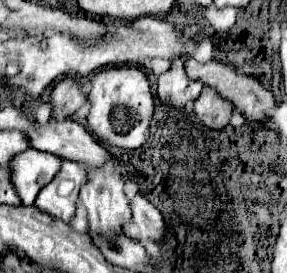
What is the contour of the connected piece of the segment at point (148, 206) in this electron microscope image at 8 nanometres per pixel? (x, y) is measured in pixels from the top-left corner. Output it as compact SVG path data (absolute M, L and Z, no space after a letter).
M136 195L130 201L130 209L132 209L132 219L124 225L124 235L132 237L132 239L154 239L160 241L166 233L164 227L164 219L162 213L144 197L144 195Z

